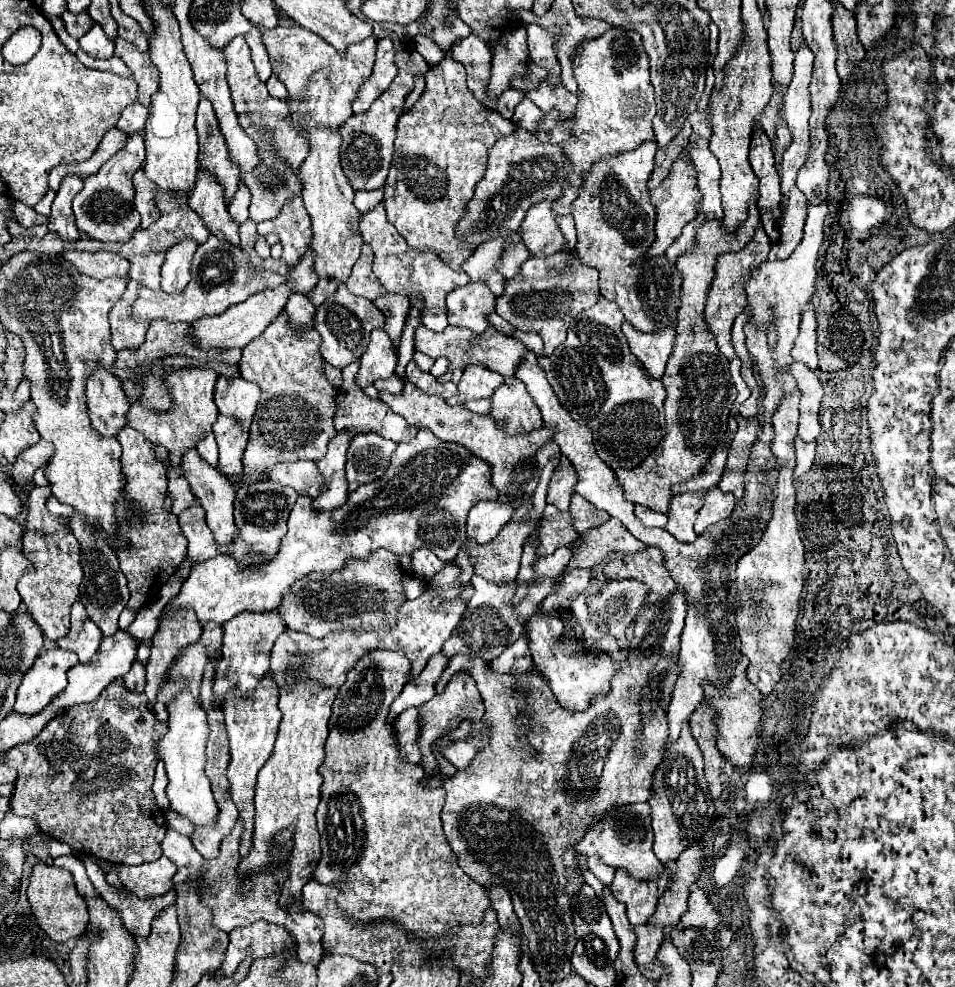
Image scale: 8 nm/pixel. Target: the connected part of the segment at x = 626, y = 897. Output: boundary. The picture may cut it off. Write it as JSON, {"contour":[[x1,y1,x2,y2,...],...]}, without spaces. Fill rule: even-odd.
{"contour":[[615,870,615,880,611,884,611,894,615,900,627,906,627,918,633,926,647,924,651,914,655,914,655,906,659,896,667,888,667,878,639,882,631,878,625,870]]}

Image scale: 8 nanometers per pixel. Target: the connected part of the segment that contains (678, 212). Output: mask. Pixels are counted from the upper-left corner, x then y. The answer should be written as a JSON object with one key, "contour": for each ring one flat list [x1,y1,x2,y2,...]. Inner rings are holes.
{"contour":[[687,146,687,148,679,154,679,158,673,162,673,168,671,168,669,176,667,176,655,190,651,190,651,202,653,202,655,212,657,212,655,242,653,242,651,250,649,250,651,256,663,254,663,252,667,250,667,246,673,242,673,238,681,234,681,228,683,228,687,222,695,220,695,218,699,216,699,212,701,212,701,208,699,208,701,204,699,204,699,202,703,200,703,194,701,194,701,190,699,190,699,186,697,186,697,170,695,170,695,164,691,162,689,152,691,152,691,148]]}

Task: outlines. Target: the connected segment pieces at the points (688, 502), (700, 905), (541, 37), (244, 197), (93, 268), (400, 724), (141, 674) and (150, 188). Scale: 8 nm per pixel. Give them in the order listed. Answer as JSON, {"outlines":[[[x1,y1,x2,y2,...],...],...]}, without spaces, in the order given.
{"outlines":[[[679,494,671,500,669,510,669,524,665,526,677,540,681,542,695,542,697,534,693,530,695,524,695,512,699,512,699,506,703,506,701,494]],[[693,890,689,896,689,910,681,916,679,920,679,928,707,928,707,930,715,930,721,924,721,914,719,910,711,904,711,900,707,898,707,894,703,890]],[[529,24,527,26,527,44,531,60,549,72,553,86,563,86,561,82,561,66,555,56,555,34,543,26]],[[241,184,235,196,231,198,229,212,233,214,235,222,241,222,241,224,249,218,249,188,245,184]],[[71,250,71,264,77,266,79,272,93,276,97,280,103,278,115,278,115,276,127,276,129,272,129,262,113,252,81,252,81,250]],[[411,706,399,718,395,720,395,730,397,730,397,742,405,754,405,760,409,762,419,762,421,752,419,752,419,736,421,736,421,710]],[[135,660,133,666,131,666,131,670,127,672,127,676,123,680,125,680,127,690,131,690,135,694,141,694,143,686,145,686,145,666,139,664,139,660]],[[143,168,135,172,133,176,133,184,135,184,135,208,141,214,141,228,149,228,149,224,153,224,159,218,159,210,153,202,155,196,155,184,145,176]]]}

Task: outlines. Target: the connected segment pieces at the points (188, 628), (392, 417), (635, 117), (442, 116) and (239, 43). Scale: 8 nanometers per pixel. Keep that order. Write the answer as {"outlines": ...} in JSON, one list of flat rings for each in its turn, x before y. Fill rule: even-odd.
{"outlines":[[[185,610,185,612,167,612,165,620,159,624,159,630,153,636,151,656,149,656,149,662,147,662,145,696,147,696,147,702,149,702,149,710,151,710,151,706,155,706,155,698,159,694,159,690,163,688,165,676,173,668,175,656,179,654,179,650,183,650,189,644,199,642,199,638,201,638,201,626,199,626,199,622,197,622,197,618,195,618,195,614,191,610]],[[359,360,351,362,349,366,341,368,343,372,343,384,339,388,337,394,337,412,335,412,335,428,337,430,355,430,355,432,377,432,389,440,395,442,409,442,415,434,411,434,411,430,407,430,407,420,399,414,395,414,387,404,383,404,381,400,371,400,363,394,363,390,357,386,355,382,355,374,359,370],[407,430,407,434,405,434]],[[613,28,595,40,583,42,577,50,573,72,581,90,575,120,571,126,561,126,555,120,555,114,547,114,539,120,535,134,541,142,559,144,573,164,573,174,565,182,563,198,557,202,573,202,579,196,579,176,591,170,593,162,635,150,643,142,655,140,651,126,655,98,649,82,649,58,643,50,641,36,635,30]],[[451,56,431,66,425,80,425,92,397,122,397,148,383,186,383,206,387,220,411,248,435,250,451,270,463,272,461,266,475,246,467,246,463,234,457,234,455,228,467,212,467,200,473,198,473,190,487,170,489,148,499,136,511,134,515,126,499,112,491,112,475,100,465,84,463,66]],[[243,36,233,38,233,42,227,44,223,50,225,50,225,58,227,58,227,82,229,82,229,88,231,88,231,98,233,98,233,104,235,104,235,112,239,116,239,124,243,126,243,130,255,142,259,142,261,136,271,138,275,148,279,150,279,154,293,168,299,168,309,154,309,140,305,138,307,132,291,122,287,100,273,98,267,92,265,82,259,82,259,78,255,74,255,66,251,62,251,50,249,50]]]}

